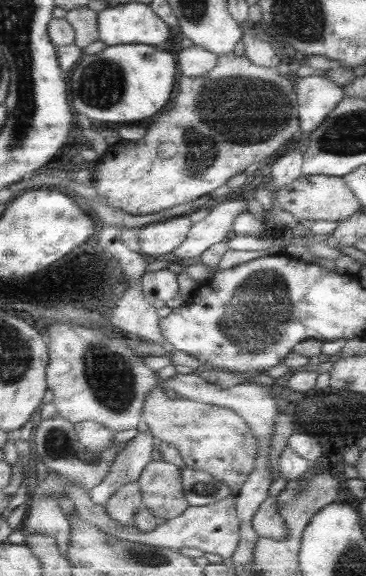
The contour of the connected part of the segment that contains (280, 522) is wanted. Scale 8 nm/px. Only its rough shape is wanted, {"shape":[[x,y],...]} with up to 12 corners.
{"shape":[[275,492],[261,502],[252,526],[260,537],[283,539],[288,527]]}

